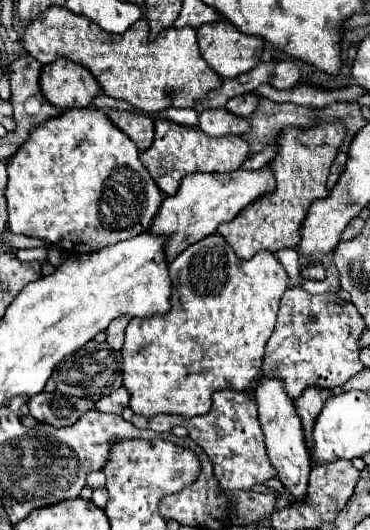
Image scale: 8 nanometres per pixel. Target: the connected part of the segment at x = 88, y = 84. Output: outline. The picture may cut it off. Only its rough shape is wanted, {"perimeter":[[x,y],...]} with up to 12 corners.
{"perimeter":[[67,58],[43,66],[41,88],[61,110],[101,94],[95,76]]}

